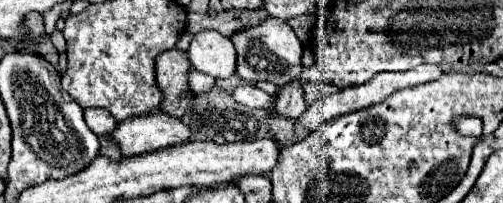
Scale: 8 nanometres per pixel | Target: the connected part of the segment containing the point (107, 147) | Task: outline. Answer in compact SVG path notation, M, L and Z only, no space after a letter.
M100 135L100 155L108 157L108 159L114 159L114 161L122 161L126 159L122 155L122 151L118 151L118 145L114 145L114 141L108 137L108 135Z

